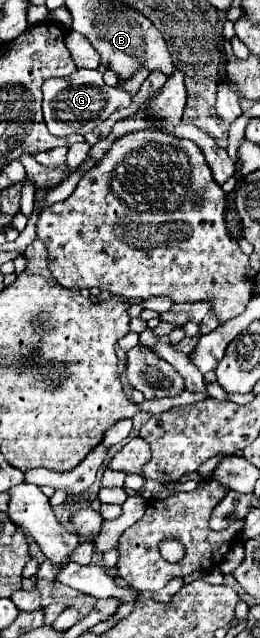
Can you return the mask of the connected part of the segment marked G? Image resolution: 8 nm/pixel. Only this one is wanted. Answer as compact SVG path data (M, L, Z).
M78 69L74 75L68 77L46 79L46 83L42 83L42 93L44 93L44 103L42 103L44 121L54 137L66 137L72 133L86 135L110 113L114 113L120 107L128 107L132 103L130 93L126 93L122 87L108 87L102 81L102 73L98 69L92 71Z

